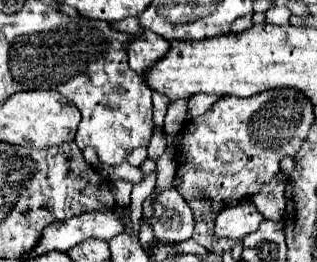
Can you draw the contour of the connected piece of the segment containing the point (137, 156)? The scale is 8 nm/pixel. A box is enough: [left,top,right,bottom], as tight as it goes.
[125,147,147,167]

